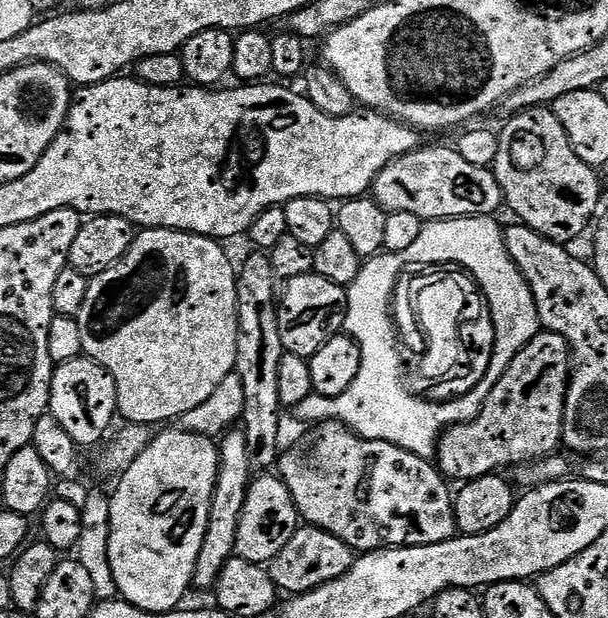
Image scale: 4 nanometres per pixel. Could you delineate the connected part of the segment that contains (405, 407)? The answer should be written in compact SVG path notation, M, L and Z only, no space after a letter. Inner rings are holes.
M486 216L426 221L419 232L419 240L411 244L408 252L408 257L413 260L441 260L441 264L435 266L443 268L445 274L447 260L465 260L465 264L475 268L475 276L479 274L481 282L487 288L487 292L483 292L477 286L477 290L471 292L475 298L471 305L483 308L483 300L487 302L489 312L475 314L487 316L491 324L491 344L495 356L489 378L479 380L479 384L474 383L471 396L466 396L458 406L446 408L439 406L439 402L427 400L423 396L423 390L413 388L412 376L401 379L401 354L396 350L397 330L393 327L393 314L389 309L393 306L393 289L399 286L401 269L404 268L407 258L403 254L382 252L368 259L362 265L359 276L355 276L355 280L347 287L349 307L345 313L343 330L361 347L359 376L355 376L351 388L338 398L308 398L295 407L295 414L301 418L309 418L314 414L317 420L343 422L362 438L384 440L418 454L420 458L428 459L436 455L437 444L444 431L460 422L473 421L481 411L485 396L493 391L493 385L501 379L503 372L507 372L511 360L515 360L517 353L539 332L537 305L533 293L521 274L520 266L517 266L508 254L505 231L497 220L496 217ZM361 402L365 402L362 410Z

